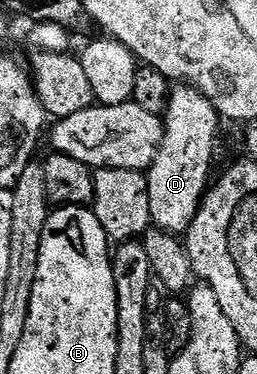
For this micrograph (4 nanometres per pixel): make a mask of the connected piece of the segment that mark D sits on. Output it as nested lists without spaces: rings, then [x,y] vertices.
[[[188,84],[178,85],[176,89],[170,100],[169,98],[167,100],[169,111],[164,111],[163,114],[165,135],[153,165],[147,171],[147,177],[152,223],[158,231],[181,236],[188,231],[189,225],[195,220],[197,209],[201,207],[201,200],[211,185],[209,173],[213,170],[213,149],[217,146],[217,129],[223,125],[223,119],[207,95],[200,94]]]

